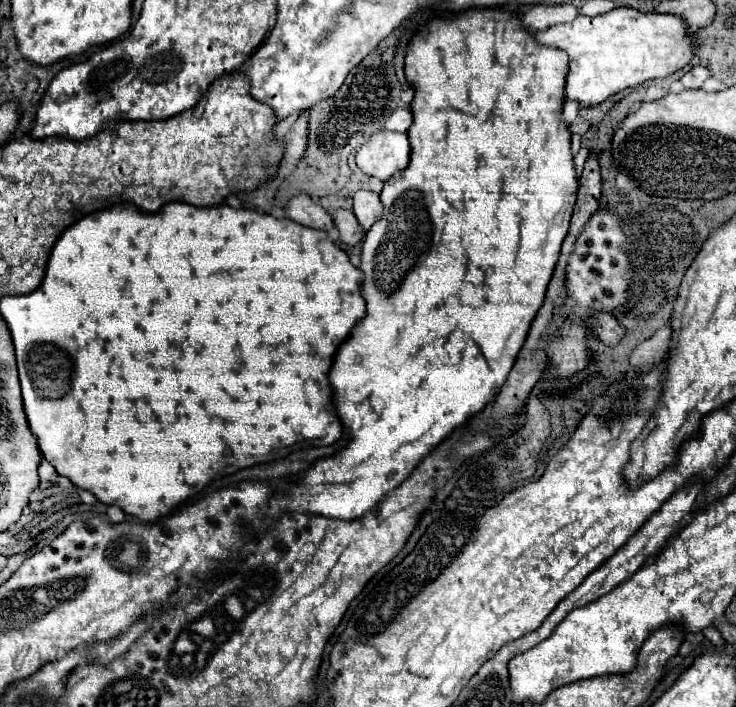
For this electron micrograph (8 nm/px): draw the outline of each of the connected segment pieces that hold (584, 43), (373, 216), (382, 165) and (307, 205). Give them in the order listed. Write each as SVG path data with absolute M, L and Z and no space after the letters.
M619 7L595 17L577 15L571 23L537 31L535 41L567 53L569 73L565 99L579 101L581 107L595 107L623 89L637 87L649 79L667 77L693 59L691 35L683 19L675 15L641 13L629 7Z
M361 189L355 193L355 207L353 207L353 213L359 221L359 225L369 231L373 223L379 221L381 217L381 201L379 201L379 195L373 193L373 191L367 191L367 189Z
M377 131L371 139L357 151L357 167L371 177L387 181L395 173L409 165L409 139L407 133Z
M301 193L301 195L291 197L287 201L287 205L283 207L283 211L295 223L301 223L301 225L311 227L311 229L329 231L333 227L331 215L319 203L315 203L307 193Z

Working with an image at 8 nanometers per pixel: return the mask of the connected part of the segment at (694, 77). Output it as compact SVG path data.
M697 65L697 67L689 69L679 81L681 81L681 85L683 85L685 89L699 89L699 87L703 85L703 81L709 79L709 77L711 77L711 73L709 73L705 67Z

